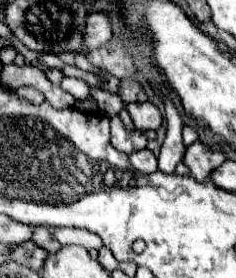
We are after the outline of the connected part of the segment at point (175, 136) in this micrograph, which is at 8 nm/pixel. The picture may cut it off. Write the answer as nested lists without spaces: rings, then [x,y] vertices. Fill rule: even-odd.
[[[162,96],[162,101],[165,104],[166,129],[168,129],[168,133],[166,133],[164,145],[162,145],[160,155],[158,155],[158,167],[164,173],[174,173],[174,169],[180,163],[182,153],[186,149],[184,143],[182,143],[182,119],[180,119],[176,107],[167,96]]]

